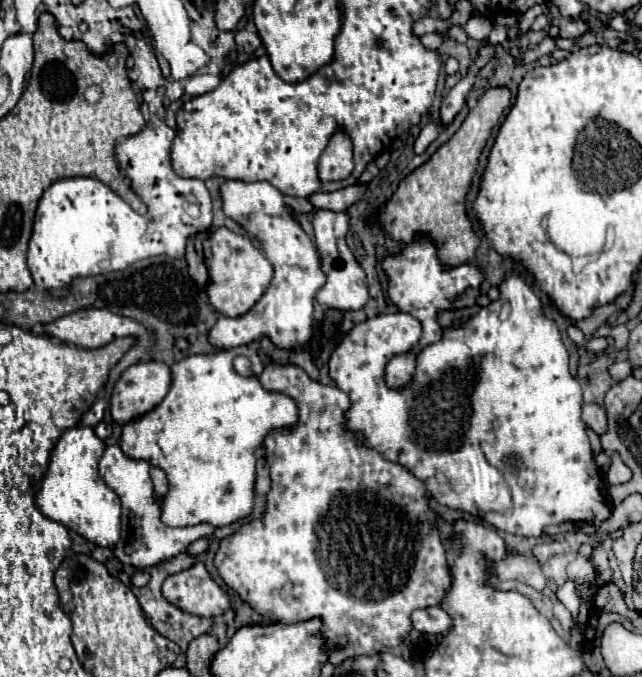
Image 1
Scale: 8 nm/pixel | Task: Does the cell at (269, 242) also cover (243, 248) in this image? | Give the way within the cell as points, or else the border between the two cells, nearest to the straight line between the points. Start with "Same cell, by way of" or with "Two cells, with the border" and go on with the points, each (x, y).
Two cells, with the border (219, 316), (236, 318), (245, 315), (262, 298), (262, 295), (268, 290), (272, 282), (274, 266), (262, 253), (259, 246), (246, 235)

